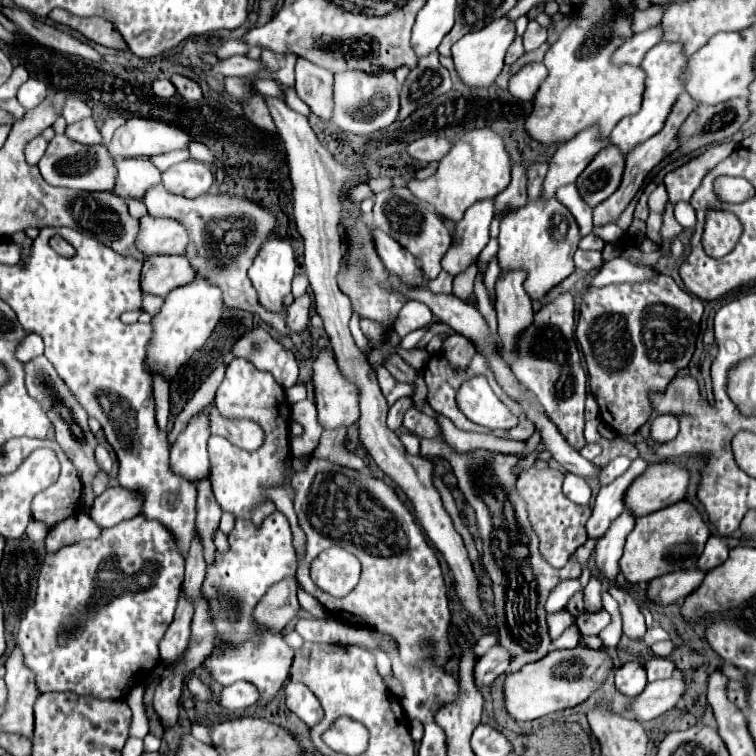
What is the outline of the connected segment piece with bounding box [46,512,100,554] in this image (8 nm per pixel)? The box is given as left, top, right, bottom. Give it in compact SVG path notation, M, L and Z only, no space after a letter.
M78 512L72 518L66 518L64 522L58 522L46 536L46 552L52 554L64 546L92 540L100 536L100 528L88 518L86 512Z

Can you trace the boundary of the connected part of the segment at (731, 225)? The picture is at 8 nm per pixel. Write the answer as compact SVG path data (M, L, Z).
M708 212L706 228L702 236L702 246L708 256L722 258L726 256L740 238L740 222L734 214L726 212Z

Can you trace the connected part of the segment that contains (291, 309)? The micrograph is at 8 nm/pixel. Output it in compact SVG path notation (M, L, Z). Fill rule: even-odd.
M306 292L300 298L296 298L286 310L288 310L288 328L292 332L300 332L308 326L308 314L310 314L310 306L312 306L312 296Z

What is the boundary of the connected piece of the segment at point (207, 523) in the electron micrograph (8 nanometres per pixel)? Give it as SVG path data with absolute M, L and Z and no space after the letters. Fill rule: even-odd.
M208 480L198 482L198 518L196 518L196 526L198 526L200 540L204 542L204 560L206 560L208 566L216 558L214 532L218 530L220 516L222 516L222 510L216 504L216 498L212 494L210 482Z

